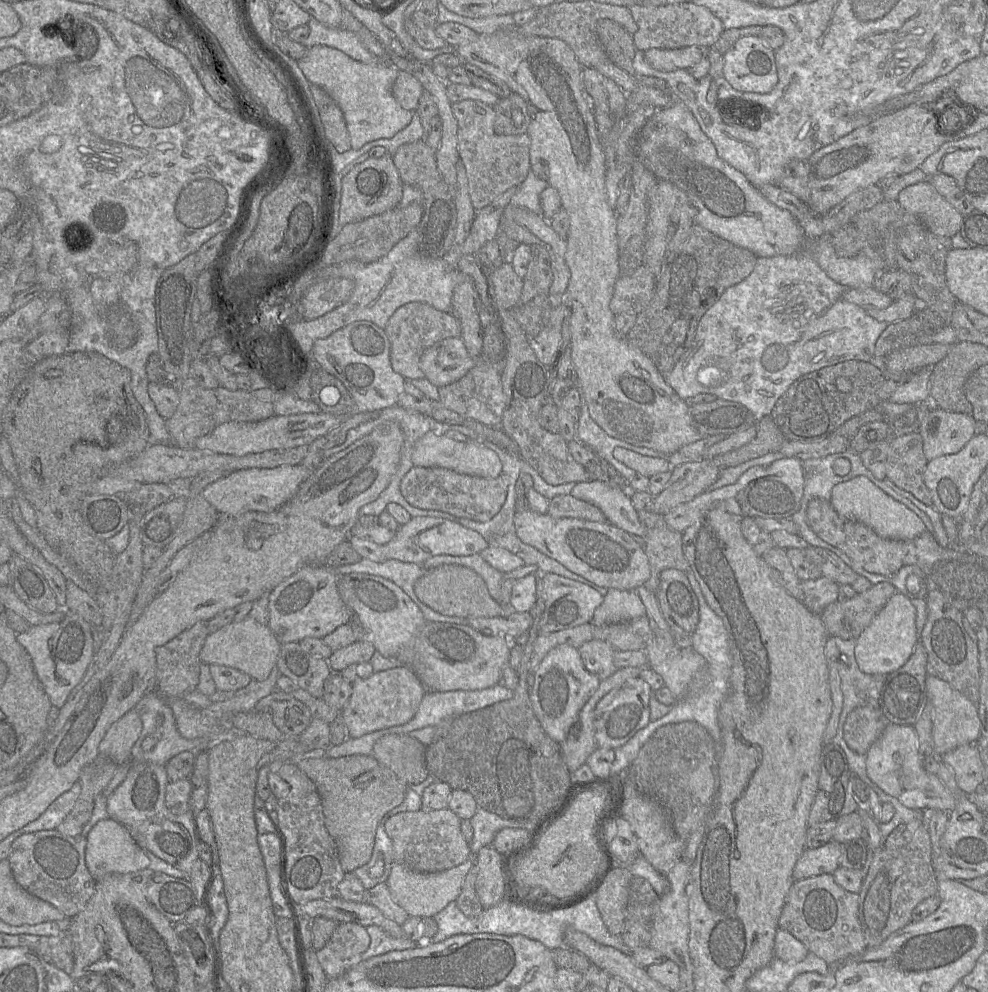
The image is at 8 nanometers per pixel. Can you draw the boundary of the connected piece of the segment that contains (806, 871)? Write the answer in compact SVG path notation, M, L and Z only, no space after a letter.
M834 840L818 848L806 848L794 867L794 881L821 874L833 874L839 867L841 848L842 844Z

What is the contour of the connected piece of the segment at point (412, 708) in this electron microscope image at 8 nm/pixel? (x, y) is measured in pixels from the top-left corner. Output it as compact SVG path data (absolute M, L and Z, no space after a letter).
M403 665L373 672L366 679L355 680L351 686L351 696L341 711L349 738L359 738L374 731L406 724L415 716L426 694L426 689L414 672Z

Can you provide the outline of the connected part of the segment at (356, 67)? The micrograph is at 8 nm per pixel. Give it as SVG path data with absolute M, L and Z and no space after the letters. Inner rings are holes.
M315 45L299 59L298 66L307 80L324 89L341 108L350 136L351 149L368 142L392 138L412 120L415 111L401 107L393 95L399 70L394 64L365 64L326 45Z

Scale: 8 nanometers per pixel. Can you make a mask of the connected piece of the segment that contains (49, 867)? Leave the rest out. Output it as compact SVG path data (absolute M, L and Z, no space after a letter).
M57 830L23 834L12 843L7 860L21 888L72 919L85 908L95 892L96 881L85 864L86 844L86 837L82 835L71 837Z

